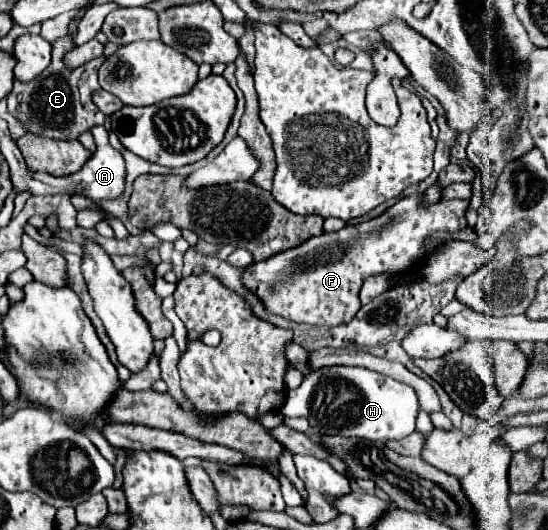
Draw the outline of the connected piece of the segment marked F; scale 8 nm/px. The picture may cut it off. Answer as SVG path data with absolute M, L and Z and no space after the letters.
M413 193L397 201L393 207L389 207L385 213L381 213L375 219L357 223L357 225L345 225L339 231L333 233L321 233L319 237L309 237L303 241L303 245L297 245L295 249L287 249L283 253L277 253L275 257L269 257L267 261L255 261L243 271L243 285L257 295L265 309L269 313L275 313L283 319L295 321L295 323L307 323L307 325L325 325L325 327L337 327L351 321L359 309L359 289L363 281L375 273L395 273L399 277L415 277L419 267L437 253L437 247L427 247L427 239L433 233L459 233L467 227L465 211L474 209L474 202L469 199L441 199L433 205L423 205L423 193Z

